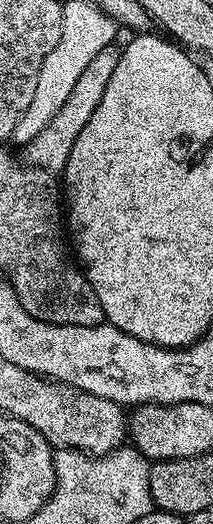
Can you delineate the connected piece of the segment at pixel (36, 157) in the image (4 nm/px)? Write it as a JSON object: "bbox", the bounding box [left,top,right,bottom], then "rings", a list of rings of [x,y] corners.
{"bbox":[23,45,119,173],"rings":[[[111,45],[103,48],[102,51],[94,57],[94,60],[87,65],[86,70],[82,71],[78,82],[74,85],[70,96],[59,109],[58,113],[52,117],[50,123],[46,125],[26,146],[23,146],[23,160],[27,165],[33,165],[38,169],[45,169],[51,173],[63,172],[66,160],[70,157],[70,150],[74,139],[82,131],[88,119],[93,114],[94,107],[102,99],[105,93],[106,83],[114,73],[114,67],[117,66],[119,57],[119,48]]]}

